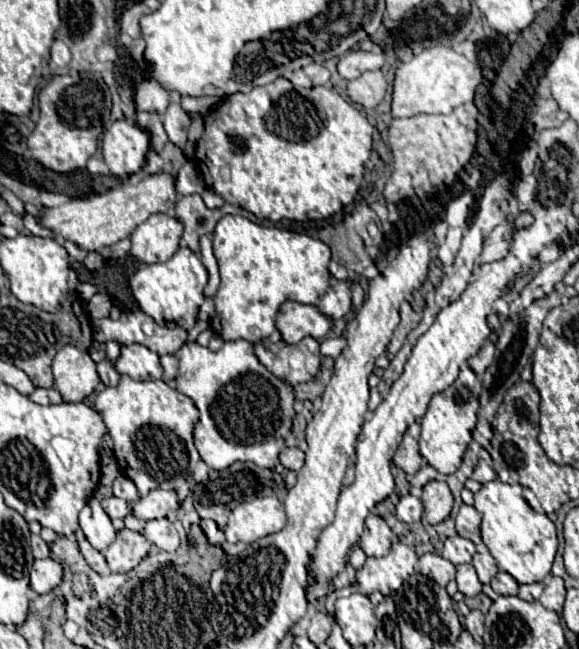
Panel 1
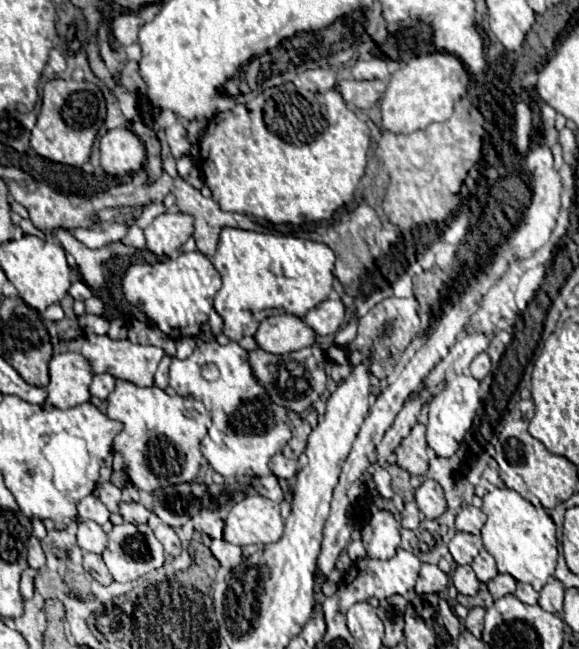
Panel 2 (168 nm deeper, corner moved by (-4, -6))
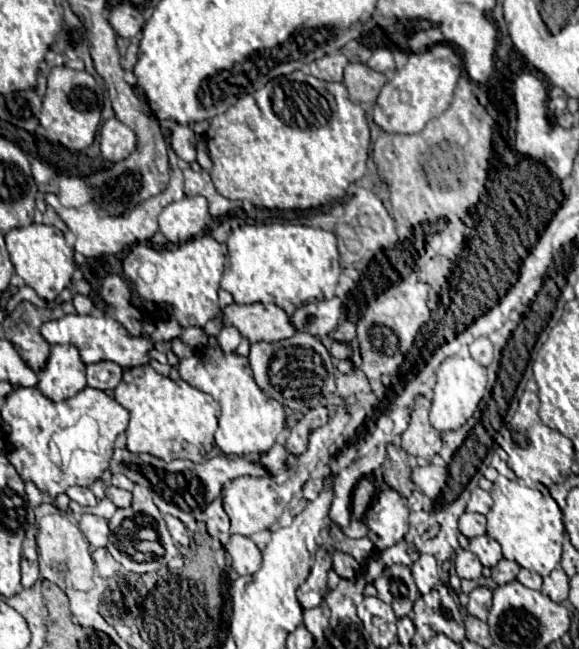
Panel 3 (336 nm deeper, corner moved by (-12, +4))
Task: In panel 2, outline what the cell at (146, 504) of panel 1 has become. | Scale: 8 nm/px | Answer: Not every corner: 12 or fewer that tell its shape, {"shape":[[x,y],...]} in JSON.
{"shape":[[120,502],[126,522],[148,524],[154,514],[140,502]]}

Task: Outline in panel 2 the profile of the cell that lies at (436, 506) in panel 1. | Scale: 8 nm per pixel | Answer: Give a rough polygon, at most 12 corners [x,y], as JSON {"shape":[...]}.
{"shape":[[436,480],[422,482],[416,504],[428,520],[448,508]]}

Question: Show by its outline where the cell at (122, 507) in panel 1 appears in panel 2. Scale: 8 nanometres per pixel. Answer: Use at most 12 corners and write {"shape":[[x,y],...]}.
{"shape":[[94,494],[80,502],[78,516],[106,524],[110,510]]}

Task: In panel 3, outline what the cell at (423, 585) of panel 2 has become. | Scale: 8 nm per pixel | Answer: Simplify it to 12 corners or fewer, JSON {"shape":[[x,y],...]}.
{"shape":[[422,554],[412,564],[412,578],[420,590],[440,582],[436,560]]}

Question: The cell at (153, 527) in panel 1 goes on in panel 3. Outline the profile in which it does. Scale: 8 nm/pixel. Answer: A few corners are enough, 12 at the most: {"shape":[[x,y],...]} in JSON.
{"shape":[[166,514],[164,520],[174,542],[188,544],[184,524],[178,518]]}

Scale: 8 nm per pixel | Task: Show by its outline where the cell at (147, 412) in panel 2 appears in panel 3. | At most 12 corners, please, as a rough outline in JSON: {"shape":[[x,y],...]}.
{"shape":[[150,366],[114,398],[130,412],[130,452],[202,462],[214,400]]}

